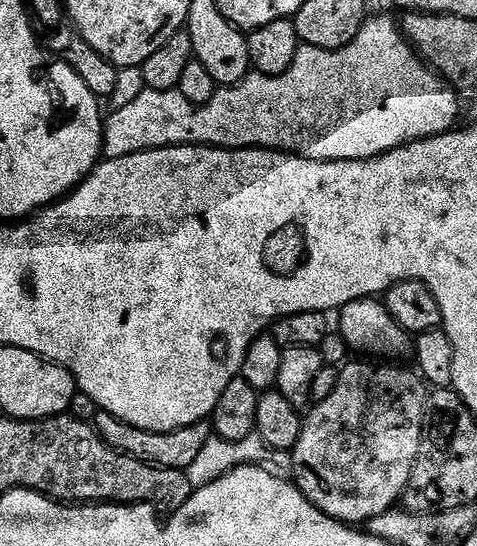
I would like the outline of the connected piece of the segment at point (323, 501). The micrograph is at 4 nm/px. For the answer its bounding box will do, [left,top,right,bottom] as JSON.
[292,359,428,527]

